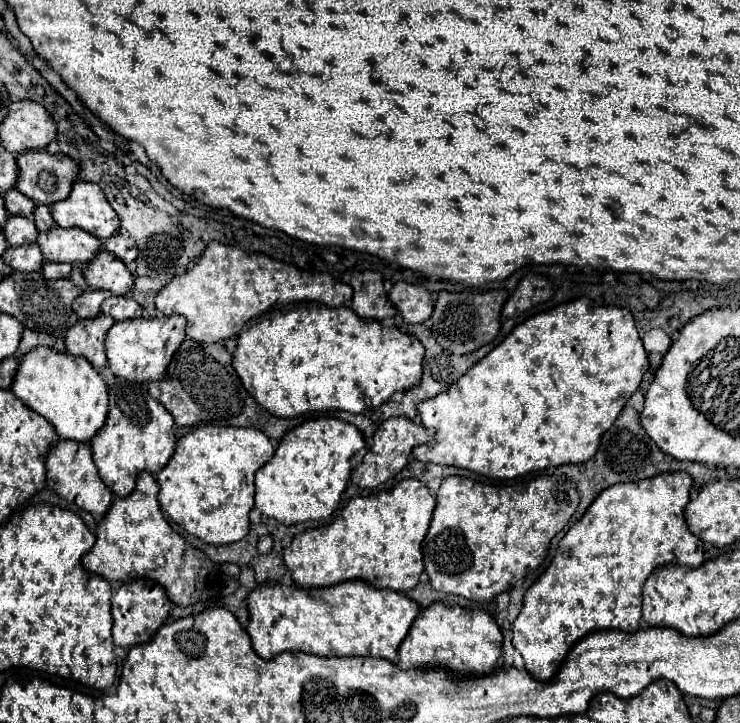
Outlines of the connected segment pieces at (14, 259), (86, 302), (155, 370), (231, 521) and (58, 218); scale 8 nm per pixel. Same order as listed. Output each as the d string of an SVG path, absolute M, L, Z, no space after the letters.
M36 243L32 245L20 245L20 247L8 247L2 255L4 263L8 263L14 271L22 271L22 273L32 273L32 271L42 271L44 265L44 257L42 251Z
M88 289L88 291L84 291L76 301L74 301L74 311L76 311L76 315L78 317L82 317L82 319L94 319L94 317L98 317L100 315L100 305L102 305L102 301L104 299L108 299L110 297L110 293L108 291L92 291L92 289Z
M180 315L154 317L154 319L130 319L116 323L106 337L106 355L110 371L126 381L162 381L172 355L186 339L186 321Z
M204 425L186 433L172 455L170 463L156 475L160 485L158 501L168 517L178 523L190 535L212 543L228 545L244 539L248 535L248 513L254 507L254 473L264 467L274 455L272 441L258 429L252 427L216 427Z
M76 181L70 195L52 203L50 211L58 227L86 229L100 241L112 237L120 227L116 211L106 201L102 189L96 183Z

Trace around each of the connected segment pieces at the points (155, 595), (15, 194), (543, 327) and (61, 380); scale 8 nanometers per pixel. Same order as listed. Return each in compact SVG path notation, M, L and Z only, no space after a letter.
M136 579L136 581L128 581L124 583L114 595L112 595L112 617L114 617L114 643L120 647L134 647L134 645L142 645L148 643L156 631L164 625L164 621L168 619L172 609L172 603L166 595L166 591L150 581L150 579Z
M12 189L10 193L4 195L6 199L6 209L12 213L12 215L24 215L24 217L32 217L32 211L36 207L36 203L32 199L28 199L26 195L22 195L20 191Z
M581 297L578 301L558 305L552 313L542 313L536 315L522 325L518 325L498 347L494 347L482 361L478 361L460 381L456 381L448 391L436 395L436 399L428 399L418 405L418 413L422 417L424 427L434 427L436 429L436 441L432 449L414 449L414 457L422 463L436 463L436 465L452 465L452 467L462 467L468 471L474 471L478 475L490 477L490 479L514 479L532 471L540 471L546 467L558 467L564 463L584 463L588 461L598 445L600 437L604 431L608 431L630 395L640 387L644 373L648 371L648 353L642 347L642 339L638 335L634 317L628 309L618 309L611 305L591 305L586 297Z
M40 347L20 359L18 373L12 383L12 393L22 399L32 411L50 421L60 439L90 443L104 427L108 417L108 387L98 371L84 359L70 353L54 353Z

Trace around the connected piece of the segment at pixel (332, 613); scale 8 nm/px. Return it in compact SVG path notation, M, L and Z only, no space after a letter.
M346 581L340 585L324 587L324 589L298 589L288 587L280 589L278 585L258 587L248 597L250 623L246 627L254 651L262 659L272 659L282 651L304 651L318 657L380 657L394 661L398 655L398 647L408 635L416 615L420 613L420 605L406 595L400 595L390 589L374 589L364 581Z

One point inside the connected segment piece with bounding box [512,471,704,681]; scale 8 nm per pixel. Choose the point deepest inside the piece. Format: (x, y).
(594, 582)

